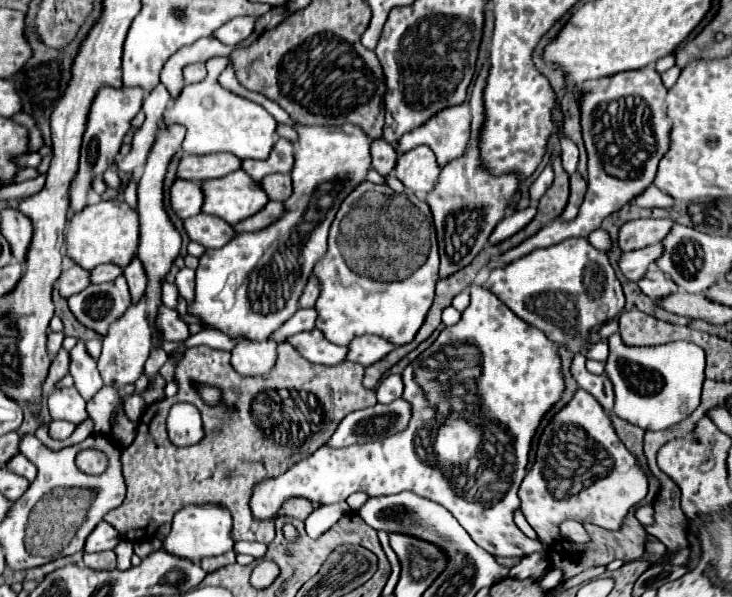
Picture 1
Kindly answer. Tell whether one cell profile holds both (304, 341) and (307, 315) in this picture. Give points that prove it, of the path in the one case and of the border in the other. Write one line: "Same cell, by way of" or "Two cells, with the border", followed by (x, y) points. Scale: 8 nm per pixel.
Two cells, with the border (284, 341), (284, 339), (287, 339), (289, 336), (294, 336), (296, 333), (312, 330), (314, 327), (316, 327)

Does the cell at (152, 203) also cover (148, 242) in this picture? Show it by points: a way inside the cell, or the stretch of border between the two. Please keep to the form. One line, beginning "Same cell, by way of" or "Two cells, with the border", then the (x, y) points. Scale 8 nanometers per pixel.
Same cell, by way of (150, 223)

